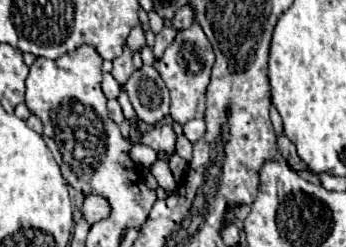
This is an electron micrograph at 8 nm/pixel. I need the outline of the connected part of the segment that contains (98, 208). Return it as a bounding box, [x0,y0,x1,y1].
[83,195,111,225]

